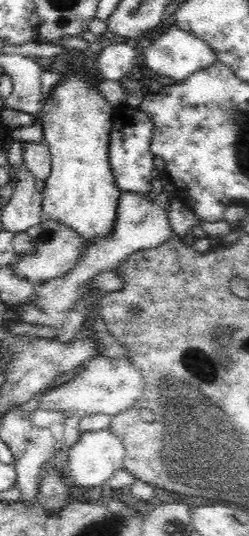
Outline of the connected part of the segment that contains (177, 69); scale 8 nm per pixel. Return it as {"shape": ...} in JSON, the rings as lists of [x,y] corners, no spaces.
{"shape":[[[174,25],[169,26],[155,41],[142,43],[141,46],[141,57],[144,58],[148,70],[156,72],[159,76],[172,78],[175,82],[186,81],[194,73],[207,69],[217,62],[212,47]]]}

